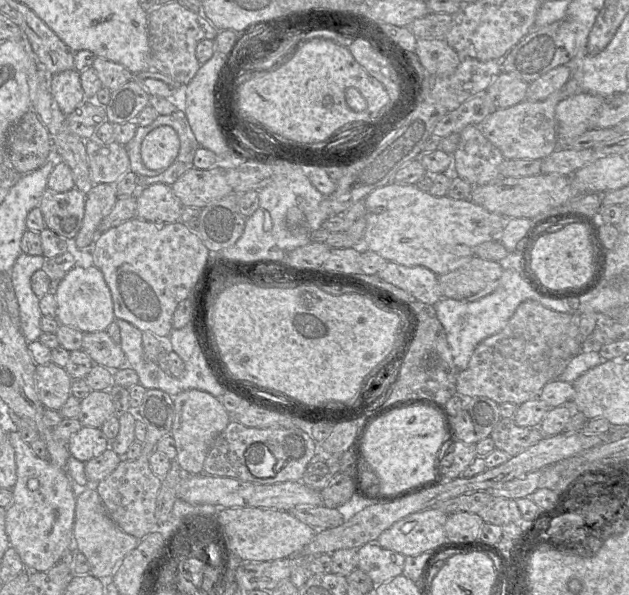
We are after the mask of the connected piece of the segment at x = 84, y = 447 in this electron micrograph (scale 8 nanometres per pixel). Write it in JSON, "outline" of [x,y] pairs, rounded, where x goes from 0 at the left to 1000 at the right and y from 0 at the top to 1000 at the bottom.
{"outline":[[[130,718],[108,743],[111,763],[132,778],[156,768],[176,750],[161,719]]]}

